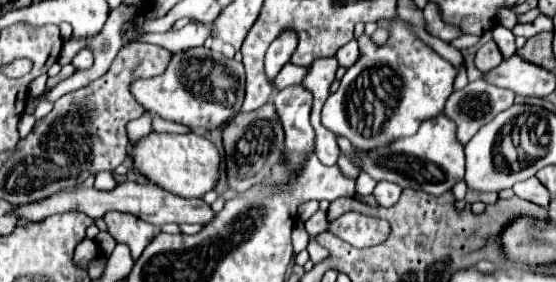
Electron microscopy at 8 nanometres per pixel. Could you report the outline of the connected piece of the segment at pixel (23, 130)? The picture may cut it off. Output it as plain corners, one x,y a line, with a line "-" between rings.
23,114
18,123
18,131
20,138
25,138
34,127
36,119
33,115

